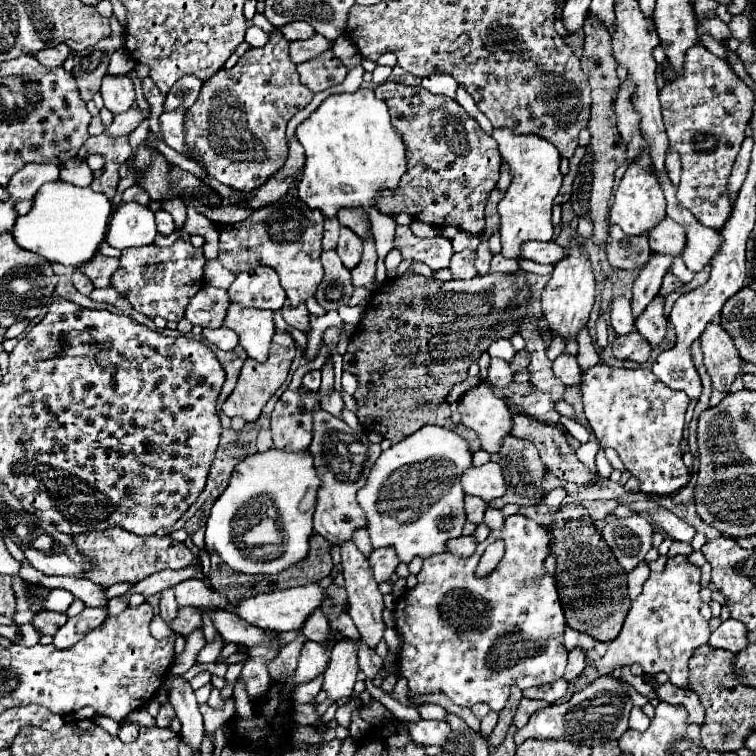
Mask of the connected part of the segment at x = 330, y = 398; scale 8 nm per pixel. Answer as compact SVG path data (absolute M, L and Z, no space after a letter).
M332 390L326 398L322 398L322 408L334 416L338 416L342 410L344 410L344 400L342 400L342 394Z

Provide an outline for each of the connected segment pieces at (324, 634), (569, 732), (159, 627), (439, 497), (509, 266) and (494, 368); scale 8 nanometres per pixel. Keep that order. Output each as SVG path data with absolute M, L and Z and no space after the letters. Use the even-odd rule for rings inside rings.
M320 608L306 620L302 632L306 634L308 640L326 646L326 642L328 642L328 638L330 638L330 626L328 626L328 620L326 620L326 616L322 614Z
M602 676L582 692L576 692L568 702L554 704L534 712L530 722L524 728L516 730L514 742L522 744L528 738L540 738L540 740L566 738L570 742L580 742L594 748L604 742L618 740L628 730L630 710L632 710L632 700L622 688L622 682L614 676Z
M160 618L155 619L150 624L150 632L152 636L158 640L170 636L173 631ZM169 631L169 633L167 633Z
M426 424L398 444L392 444L380 454L374 468L370 470L368 484L358 492L358 504L368 518L368 534L374 548L392 546L396 548L402 562L410 562L414 556L430 558L432 554L448 552L446 542L462 536L466 524L464 510L464 488L460 484L462 474L472 466L472 452L468 442L450 428L438 424Z
M496 254L490 262L490 272L516 272L518 270L518 260L508 260L502 254Z
M492 358L490 370L488 370L488 382L492 382L498 388L506 388L512 384L512 380L514 380L514 372L510 370L508 362L500 358Z

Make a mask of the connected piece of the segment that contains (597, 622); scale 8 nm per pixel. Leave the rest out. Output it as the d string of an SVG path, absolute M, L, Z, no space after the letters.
M568 504L560 512L556 512L556 522L550 530L550 536L554 538L552 554L556 554L558 558L554 576L568 626L592 636L598 642L614 640L620 634L630 608L624 568L620 568L608 544L600 540L600 534L588 516L588 510L580 504Z

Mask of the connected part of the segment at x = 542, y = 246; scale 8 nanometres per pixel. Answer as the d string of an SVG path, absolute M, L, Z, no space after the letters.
M554 240L550 242L528 242L522 246L522 258L534 260L538 264L556 264L566 256L566 250L556 244Z

